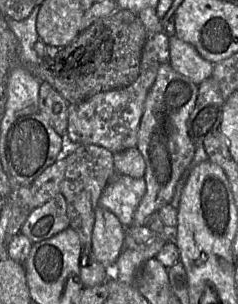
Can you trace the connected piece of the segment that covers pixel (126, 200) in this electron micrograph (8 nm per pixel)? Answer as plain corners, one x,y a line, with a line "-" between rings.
117,175
107,185
98,203
113,213
123,226
128,227
132,225
134,213
145,192
144,177
134,179

